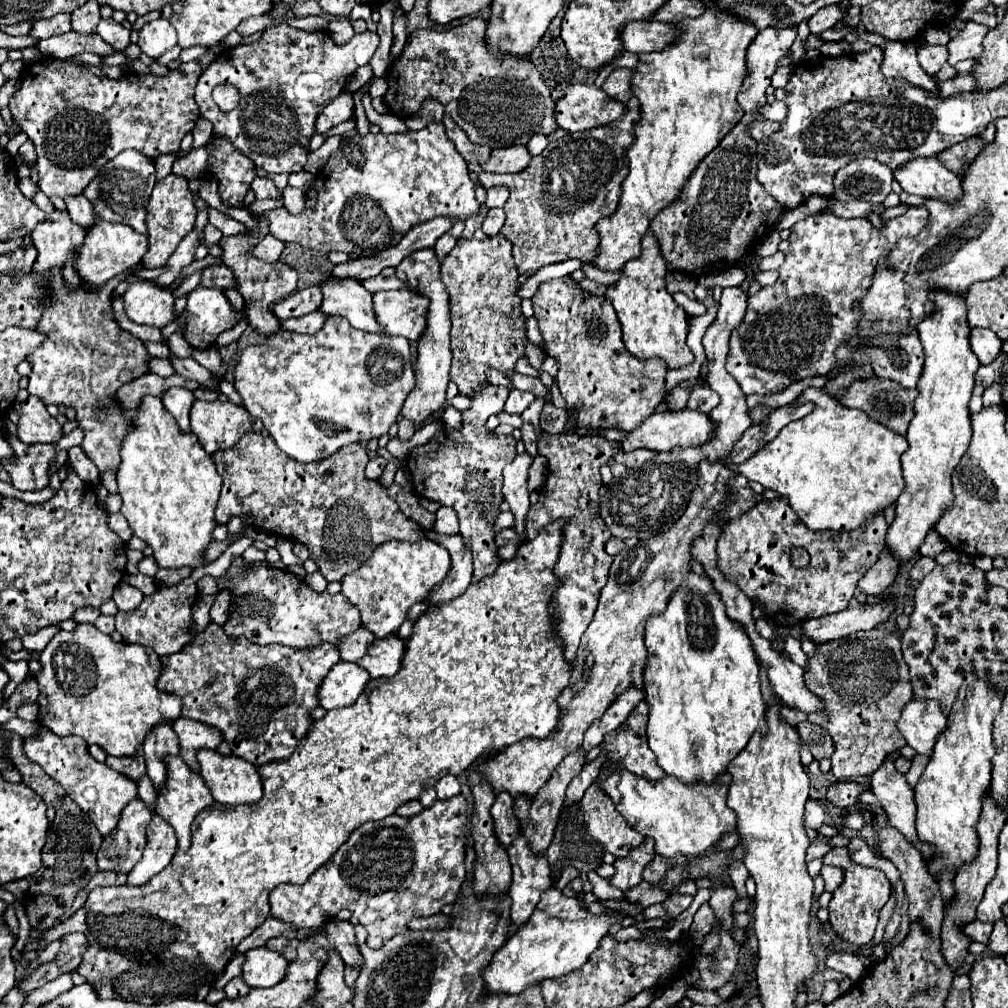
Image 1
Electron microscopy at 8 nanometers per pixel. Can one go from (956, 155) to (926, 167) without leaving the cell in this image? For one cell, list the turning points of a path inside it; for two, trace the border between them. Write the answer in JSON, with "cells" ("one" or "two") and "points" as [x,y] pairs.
{"cells":"two","points":[[936,156],[947,168],[949,168],[949,170],[951,170],[951,172],[954,172],[956,175],[959,175],[962,179]]}

